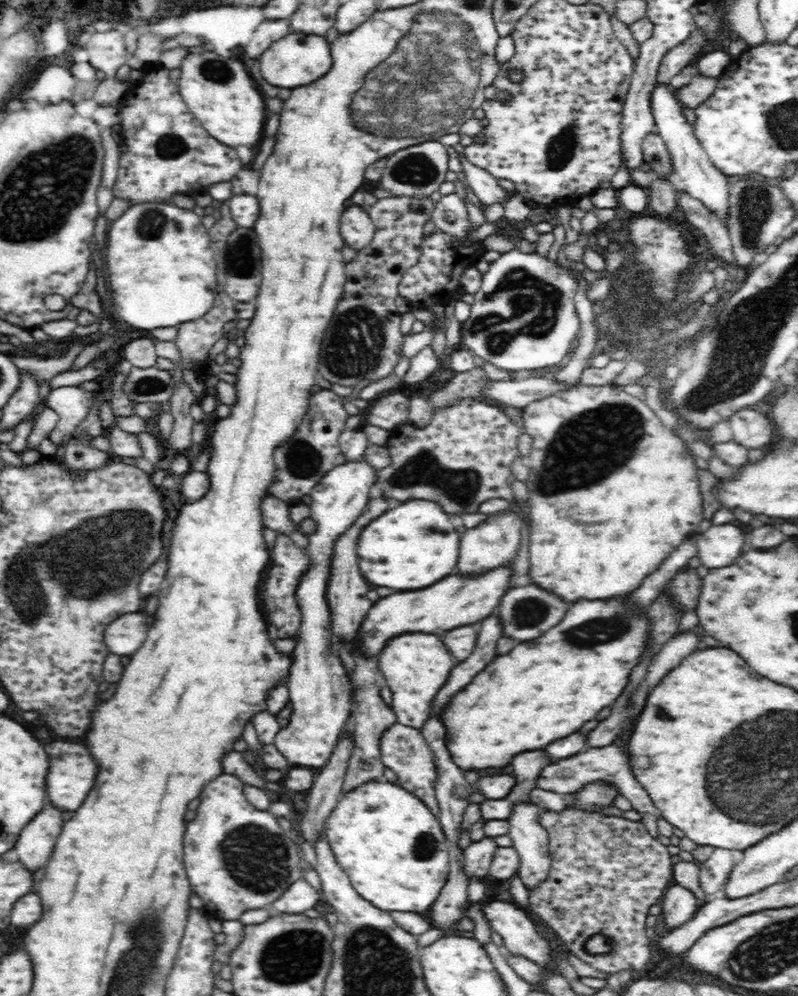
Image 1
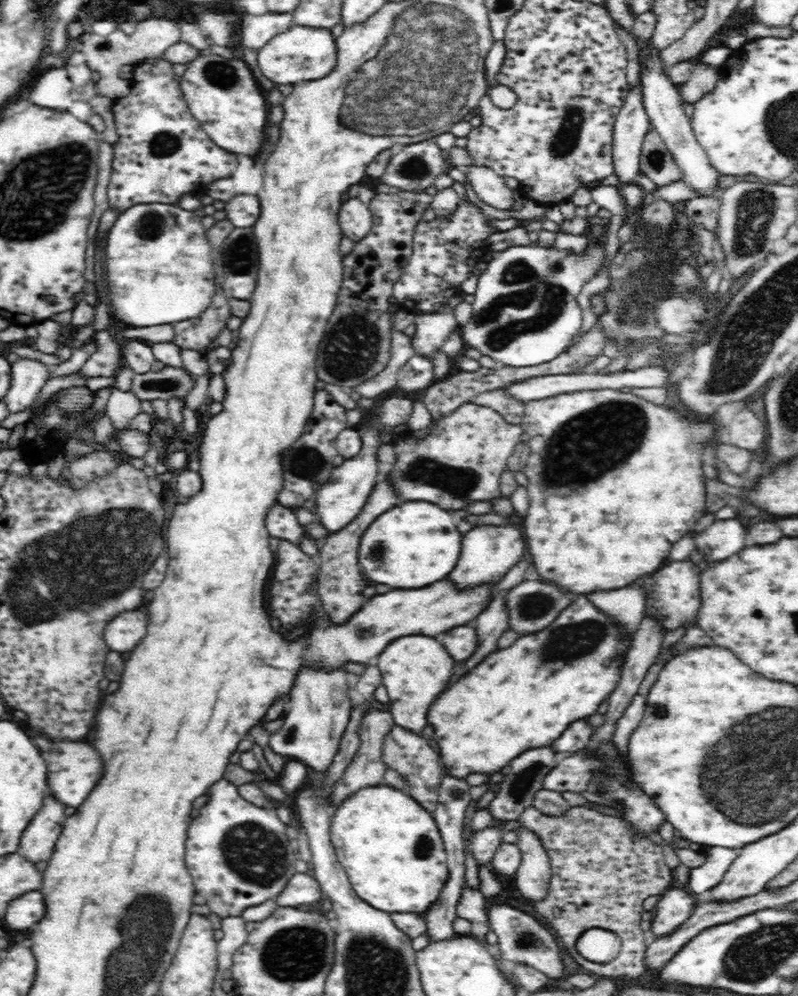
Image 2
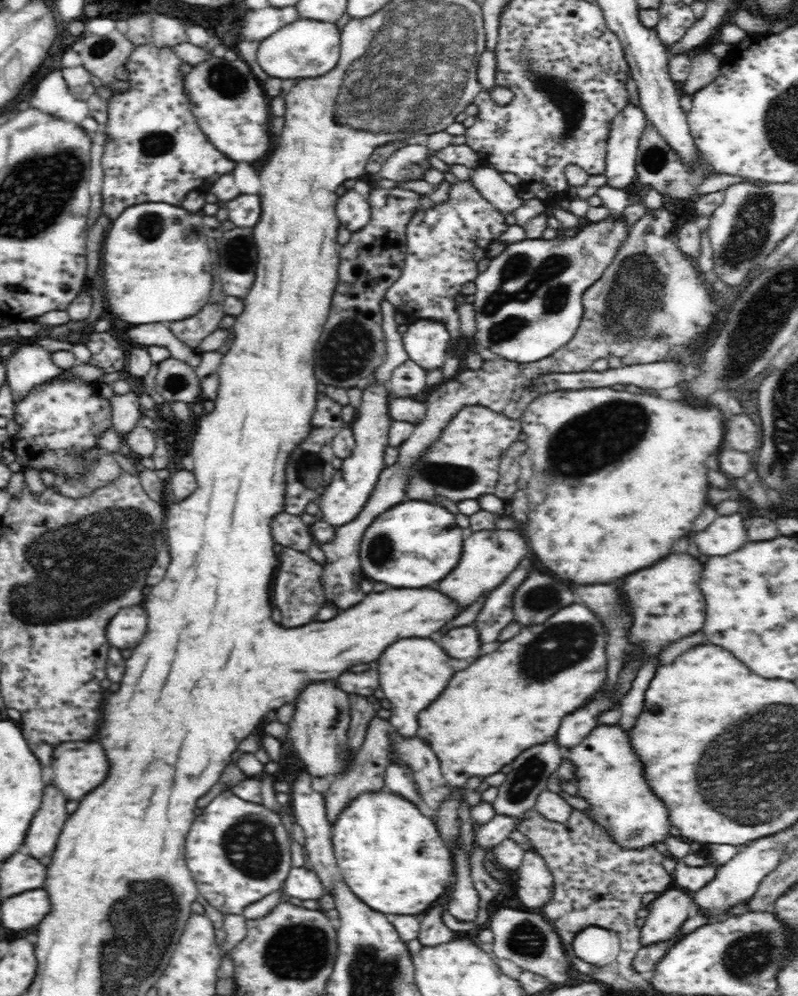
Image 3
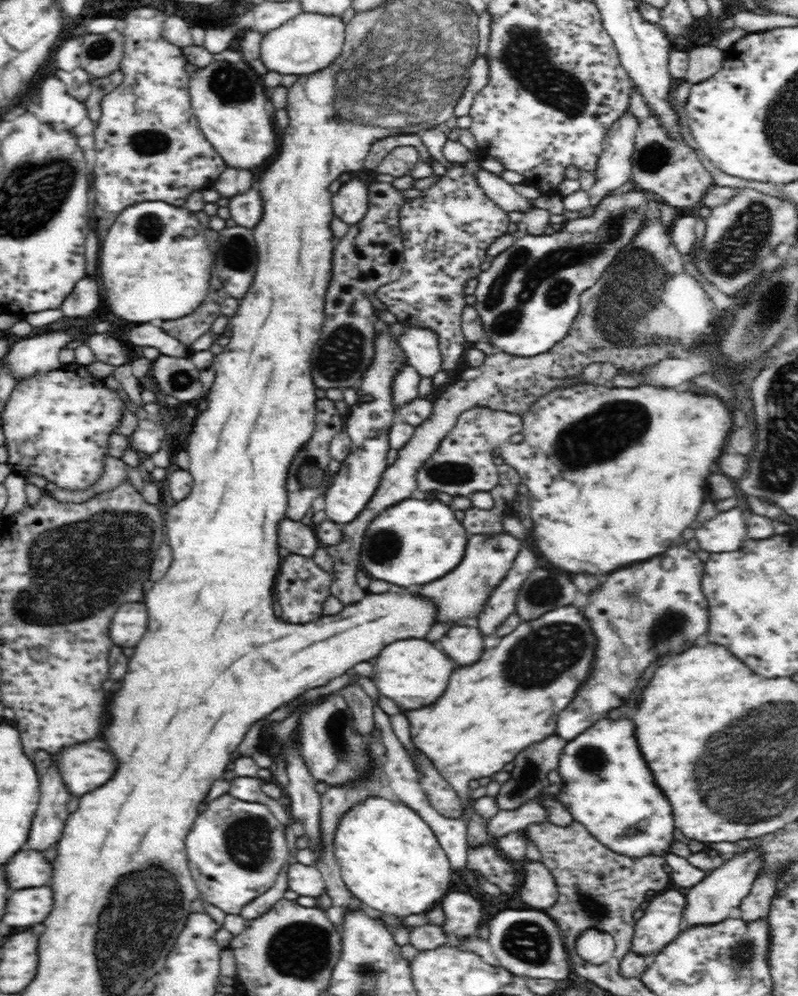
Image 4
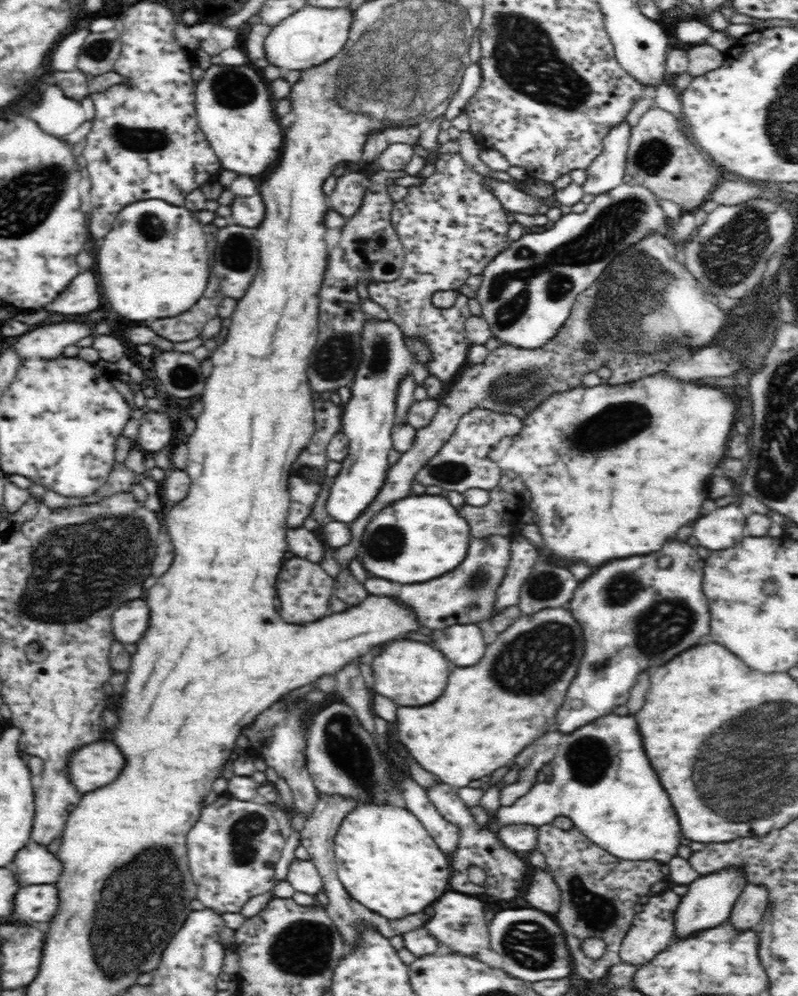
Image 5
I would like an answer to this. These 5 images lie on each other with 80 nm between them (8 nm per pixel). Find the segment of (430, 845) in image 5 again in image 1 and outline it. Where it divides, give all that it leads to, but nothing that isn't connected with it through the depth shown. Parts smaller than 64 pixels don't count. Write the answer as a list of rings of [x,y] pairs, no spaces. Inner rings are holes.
[[[366,781],[360,788],[347,792],[327,818],[325,835],[338,865],[350,876],[356,892],[376,908],[388,912],[422,914],[436,902],[449,873],[449,844],[436,815],[425,802],[390,781]]]

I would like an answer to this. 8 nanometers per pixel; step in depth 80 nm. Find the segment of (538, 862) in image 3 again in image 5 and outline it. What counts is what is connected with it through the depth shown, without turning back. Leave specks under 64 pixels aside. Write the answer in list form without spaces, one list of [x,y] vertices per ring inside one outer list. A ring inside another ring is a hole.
[[[537,869],[532,874],[532,880],[530,880],[525,897],[526,902],[533,909],[554,916],[560,906],[561,891],[549,872]]]

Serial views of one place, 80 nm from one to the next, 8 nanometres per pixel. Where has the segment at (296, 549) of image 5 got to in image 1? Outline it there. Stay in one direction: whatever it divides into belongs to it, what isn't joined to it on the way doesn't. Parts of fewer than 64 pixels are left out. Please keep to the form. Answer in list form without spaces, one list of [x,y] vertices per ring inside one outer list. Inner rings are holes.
[[[270,494],[262,499],[260,505],[266,529],[291,536],[298,532],[298,525],[289,517],[290,505]]]

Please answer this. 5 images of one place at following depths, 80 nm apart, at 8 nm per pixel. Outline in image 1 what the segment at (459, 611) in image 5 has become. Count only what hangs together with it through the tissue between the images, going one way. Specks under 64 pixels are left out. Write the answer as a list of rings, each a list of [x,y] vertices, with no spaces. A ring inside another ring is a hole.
[[[509,512],[502,517],[491,517],[476,528],[466,529],[460,536],[460,554],[458,570],[462,575],[481,576],[482,573],[496,567],[512,566],[521,547],[521,534],[525,526],[524,521],[515,514]]]

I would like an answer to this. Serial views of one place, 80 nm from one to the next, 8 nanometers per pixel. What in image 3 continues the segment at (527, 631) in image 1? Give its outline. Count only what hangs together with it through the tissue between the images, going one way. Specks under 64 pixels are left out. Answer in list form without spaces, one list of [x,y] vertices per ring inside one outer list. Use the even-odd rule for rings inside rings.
[[[532,571],[513,592],[515,620],[522,626],[542,624],[560,608],[574,602],[572,588],[558,584],[554,576],[542,576],[542,572]]]

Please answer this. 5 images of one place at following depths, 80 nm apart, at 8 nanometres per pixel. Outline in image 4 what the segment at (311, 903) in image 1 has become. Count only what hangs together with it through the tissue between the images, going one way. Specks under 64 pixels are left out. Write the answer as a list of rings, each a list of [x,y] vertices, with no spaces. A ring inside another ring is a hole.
[[[292,864],[288,867],[287,888],[293,890],[298,896],[319,897],[325,892],[325,882],[322,873],[314,866]]]

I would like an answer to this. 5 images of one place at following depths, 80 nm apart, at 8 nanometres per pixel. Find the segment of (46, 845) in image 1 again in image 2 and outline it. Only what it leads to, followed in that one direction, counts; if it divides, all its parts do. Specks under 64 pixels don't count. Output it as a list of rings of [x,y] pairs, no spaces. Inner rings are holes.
[[[51,794],[45,797],[45,803],[38,811],[38,814],[34,816],[30,826],[24,829],[24,834],[20,838],[20,854],[30,860],[30,862],[42,862],[42,860],[48,860],[50,854],[54,852],[54,846],[58,840],[58,836],[63,829],[63,824],[66,822],[68,816],[64,813],[65,805],[59,803],[57,799]]]

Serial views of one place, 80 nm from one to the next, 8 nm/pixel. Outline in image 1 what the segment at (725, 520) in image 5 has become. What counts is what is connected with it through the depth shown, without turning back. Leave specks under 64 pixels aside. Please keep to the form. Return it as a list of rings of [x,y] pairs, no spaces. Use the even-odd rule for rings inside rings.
[[[718,524],[696,536],[698,558],[708,569],[732,564],[744,548],[744,532],[734,524]]]

